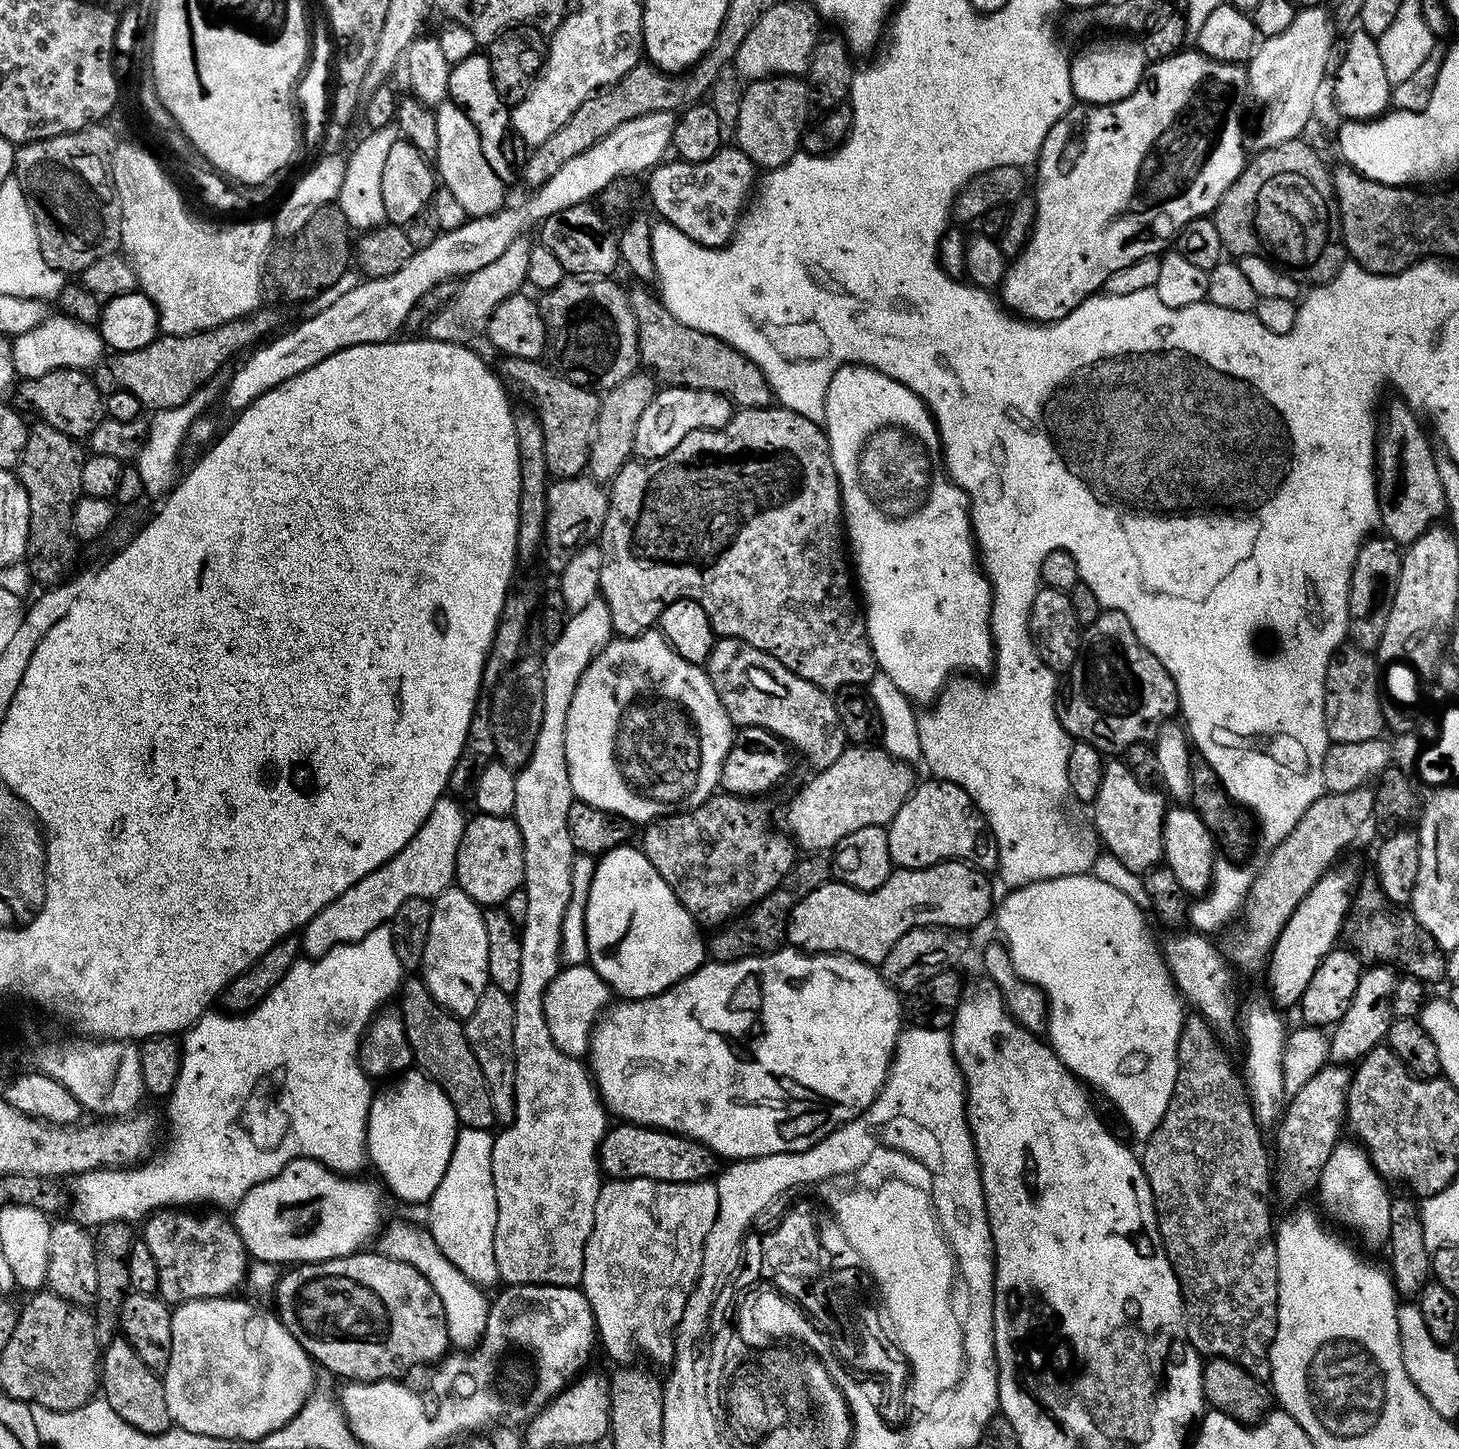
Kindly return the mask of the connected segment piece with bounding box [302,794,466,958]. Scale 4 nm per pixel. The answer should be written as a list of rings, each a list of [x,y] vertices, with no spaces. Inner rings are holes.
[[[452,794],[440,796],[418,834],[406,842],[401,852],[378,866],[378,870],[366,874],[366,878],[350,886],[350,890],[334,898],[334,902],[326,905],[309,924],[304,925],[302,952],[305,957],[315,958],[326,954],[336,944],[358,942],[366,938],[370,930],[388,924],[406,898],[417,896],[432,900],[450,887],[456,875],[456,855],[466,823],[464,808],[455,799],[459,800]]]

